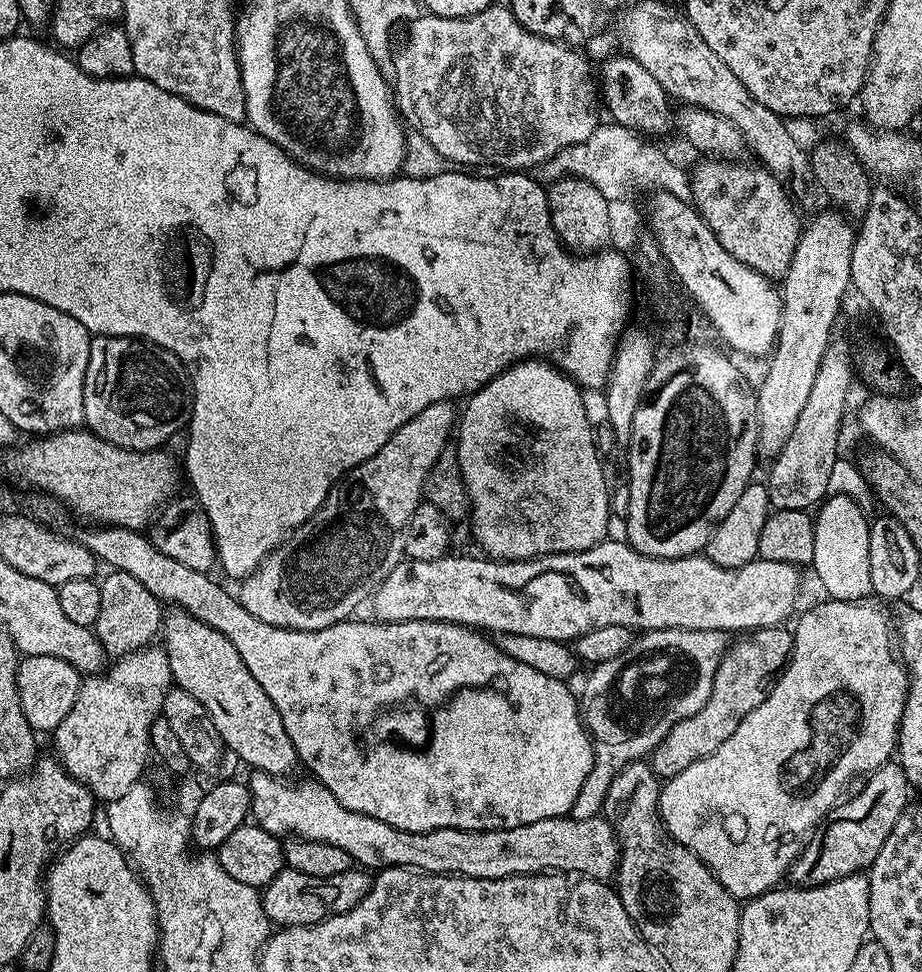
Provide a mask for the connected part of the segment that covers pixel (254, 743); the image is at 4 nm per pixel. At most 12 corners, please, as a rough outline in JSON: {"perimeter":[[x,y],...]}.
{"perimeter":[[173,607],[175,687],[206,706],[249,769],[287,777],[296,751],[234,642]]}

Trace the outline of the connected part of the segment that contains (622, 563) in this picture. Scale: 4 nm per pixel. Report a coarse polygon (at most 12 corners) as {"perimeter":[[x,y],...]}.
{"perimeter":[[605,538],[501,562],[405,558],[372,593],[572,642],[598,626],[743,633],[797,611],[797,565],[660,560]]}

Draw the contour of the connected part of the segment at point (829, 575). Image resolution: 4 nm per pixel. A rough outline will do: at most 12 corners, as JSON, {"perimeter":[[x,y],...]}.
{"perimeter":[[835,494],[815,513],[810,568],[829,600],[873,595],[870,520]]}

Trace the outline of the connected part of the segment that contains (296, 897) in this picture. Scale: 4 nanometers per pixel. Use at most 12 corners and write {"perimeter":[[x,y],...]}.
{"perimeter":[[285,866],[262,892],[276,926],[320,924],[371,890],[364,870]]}

